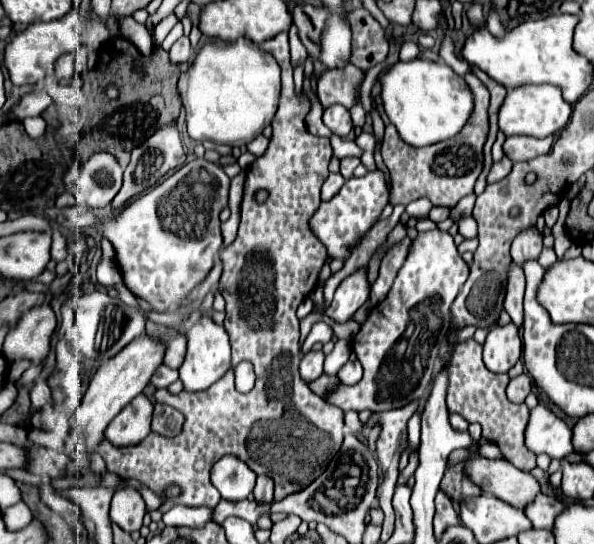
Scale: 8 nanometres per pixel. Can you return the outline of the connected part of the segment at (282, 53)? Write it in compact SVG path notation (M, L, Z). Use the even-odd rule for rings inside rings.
M283 31L269 41L263 41L259 47L271 53L281 67L281 97L271 121L273 135L269 139L269 147L247 167L247 187L241 205L237 239L221 249L223 275L219 281L219 291L227 301L227 317L223 321L223 327L229 333L231 341L231 369L205 391L181 391L177 395L171 395L167 389L157 389L155 399L159 403L175 407L185 417L179 435L163 437L159 433L151 433L135 447L115 447L107 439L101 439L101 445L97 447L97 453L105 459L107 469L121 475L123 479L137 479L155 493L163 491L171 483L179 485L183 493L177 503L187 507L213 507L221 500L220 493L211 483L210 471L213 463L225 455L235 455L237 459L245 461L249 469L253 469L257 475L271 477L275 483L275 501L281 501L287 495L293 495L305 489L311 481L315 481L325 471L331 457L341 449L343 441L343 411L335 405L321 401L321 397L317 397L299 377L299 319L295 317L297 305L317 287L319 271L327 259L325 245L315 239L315 235L307 229L307 221L321 203L319 189L329 175L327 167L331 159L331 145L329 139L311 135L307 131L305 117L311 109L311 101L305 91L303 95L295 93L287 33ZM257 189L267 189L269 193L263 203L255 199ZM241 361L251 361L257 375L255 387L249 393L239 393L235 389L233 365L239 365Z

